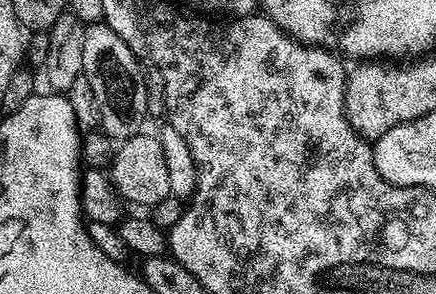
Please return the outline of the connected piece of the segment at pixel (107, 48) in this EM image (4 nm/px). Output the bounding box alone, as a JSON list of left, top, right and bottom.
[82,23,146,143]

